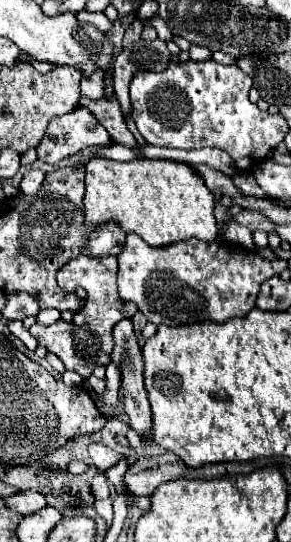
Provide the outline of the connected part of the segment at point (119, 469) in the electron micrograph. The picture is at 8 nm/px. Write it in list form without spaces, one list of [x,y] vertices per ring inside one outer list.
[[[120,459],[112,469],[108,469],[108,471],[106,471],[108,479],[114,483],[114,487],[116,487],[120,493],[126,493],[124,485],[122,485],[122,483],[124,483],[124,481],[122,481],[122,477],[124,477],[126,469],[128,469],[128,461],[126,461],[126,459]]]

